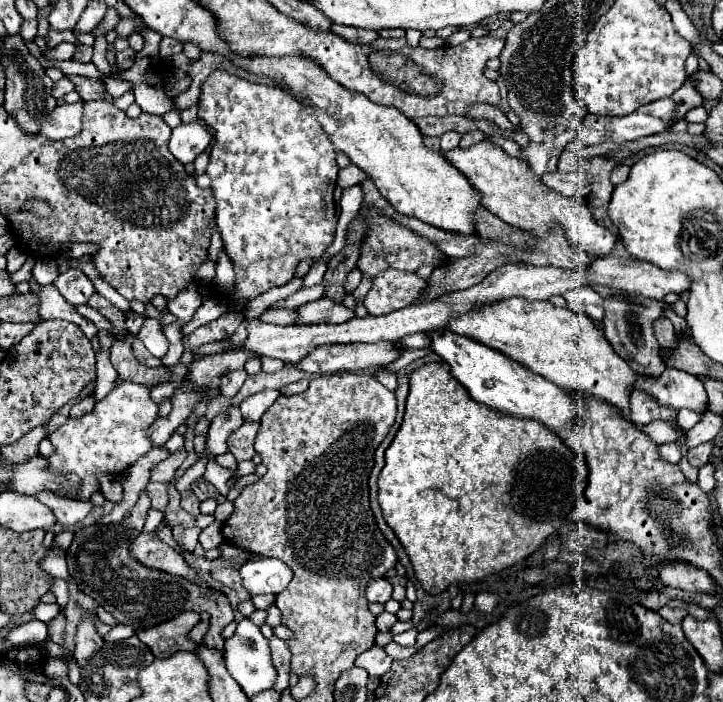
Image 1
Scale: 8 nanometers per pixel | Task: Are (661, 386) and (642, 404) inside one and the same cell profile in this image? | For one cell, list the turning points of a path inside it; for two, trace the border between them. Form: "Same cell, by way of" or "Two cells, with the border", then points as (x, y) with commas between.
Two cells, with the border (633, 390), (644, 391), (644, 393), (651, 395), (654, 398), (655, 402), (658, 402), (660, 405), (663, 405), (664, 407), (675, 409), (678, 412)

